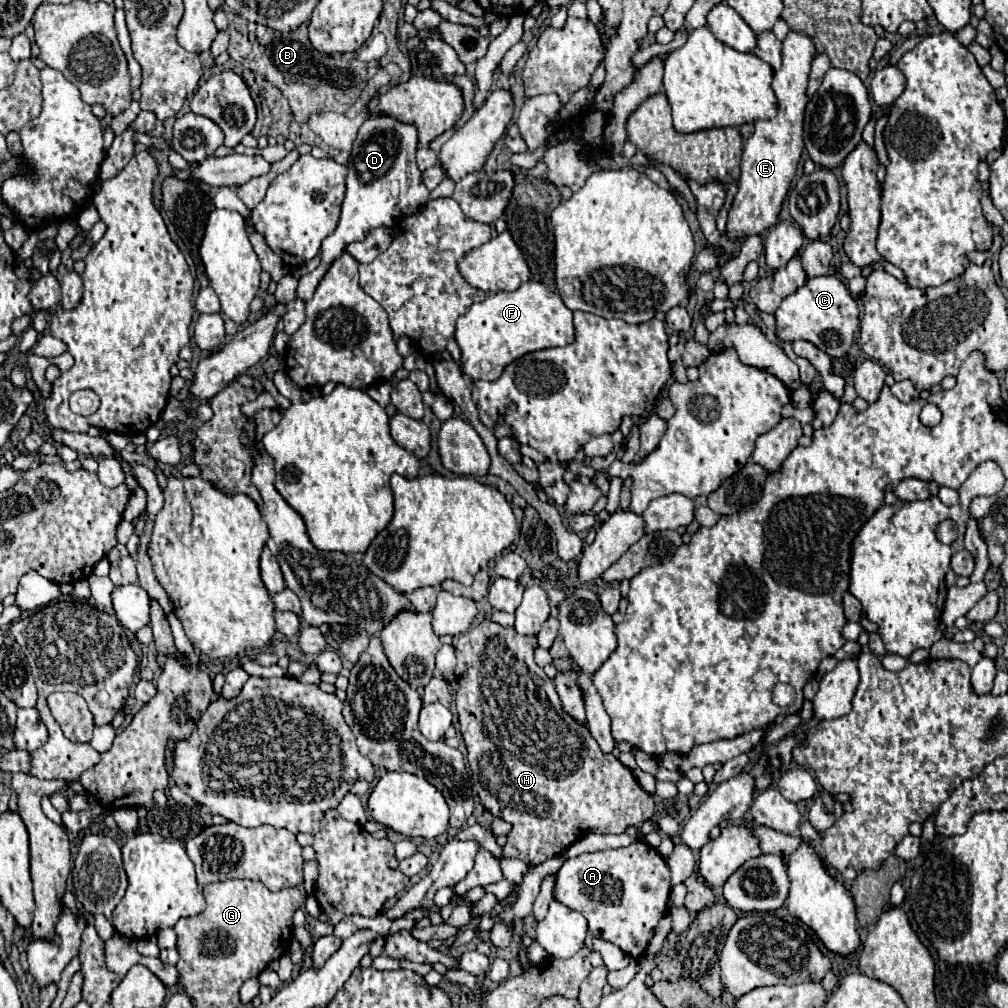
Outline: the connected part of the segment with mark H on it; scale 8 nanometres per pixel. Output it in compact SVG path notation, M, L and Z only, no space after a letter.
M483 620L479 626L467 630L465 634L455 636L453 638L453 646L455 646L455 652L457 652L457 670L455 670L455 674L459 678L459 690L457 690L457 696L455 696L455 706L457 706L457 714L459 714L459 730L463 734L465 744L467 744L467 754L469 754L467 760L469 760L469 768L471 768L471 778L473 778L473 782L477 786L477 794L481 798L481 804L493 816L503 818L505 822L513 824L513 830L507 836L507 844L503 846L505 856L521 858L529 866L541 864L541 862L561 854L563 850L567 850L575 840L581 838L581 832L621 834L627 826L640 826L646 820L652 818L655 804L653 796L637 784L637 780L631 776L631 770L625 768L613 754L603 754L599 750L597 742L591 738L591 734L589 734L589 730L585 726L577 724L569 714L563 712L563 708L559 704L559 696L555 692L553 680L533 660L533 650L537 646L537 636L519 636L515 632L515 628L503 628L503 626L497 626L491 620Z

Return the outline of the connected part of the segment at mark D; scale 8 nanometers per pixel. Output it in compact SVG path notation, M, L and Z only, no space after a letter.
M387 114L369 116L359 128L359 136L353 144L351 158L347 164L347 192L341 208L341 220L333 234L329 234L321 244L321 264L311 274L303 276L297 286L297 298L309 300L331 266L333 260L341 256L345 244L365 238L365 232L377 226L393 226L401 218L421 210L427 204L429 190L421 184L421 172L415 164L417 150L417 128L413 124L399 122Z

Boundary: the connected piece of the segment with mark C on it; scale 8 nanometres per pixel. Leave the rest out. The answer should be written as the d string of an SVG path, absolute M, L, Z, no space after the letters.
M835 276L809 278L805 286L787 296L781 306L775 310L777 338L781 342L793 344L793 340L807 340L819 350L827 352L833 358L841 358L853 344L855 330L859 326L859 308L851 298L845 284Z

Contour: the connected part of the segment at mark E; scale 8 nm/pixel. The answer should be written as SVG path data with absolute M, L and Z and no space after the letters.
M789 32L783 40L783 66L773 76L773 92L779 100L779 112L771 120L757 120L753 136L745 142L741 158L741 178L737 182L739 190L729 210L727 238L737 240L751 234L761 234L777 224L781 204L789 192L791 180L795 176L797 164L803 152L803 116L805 104L809 102L807 84L809 70L815 60L815 44L811 36Z

